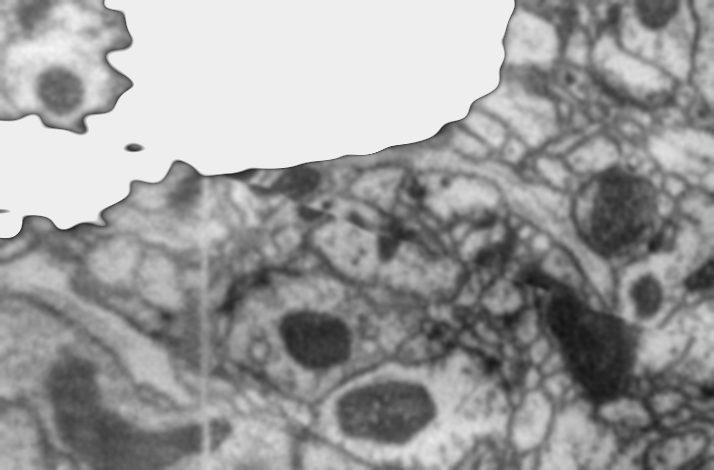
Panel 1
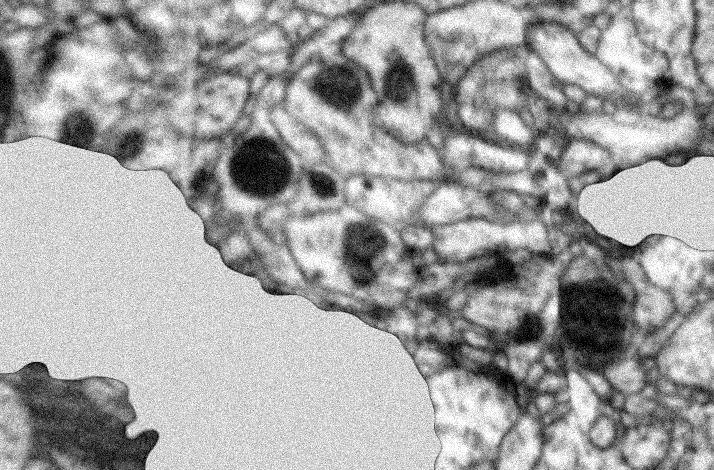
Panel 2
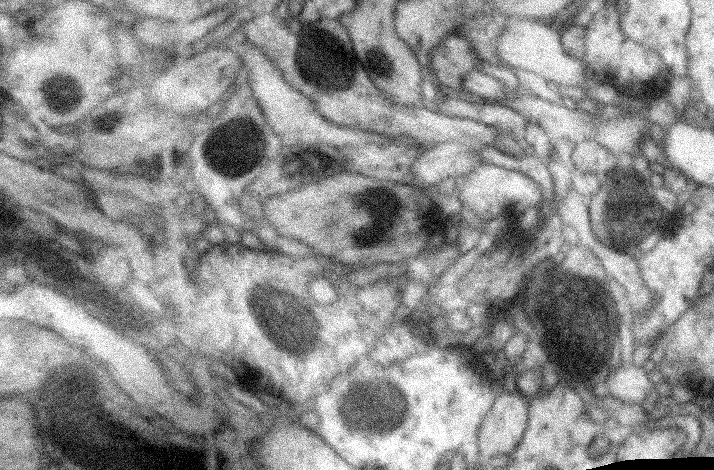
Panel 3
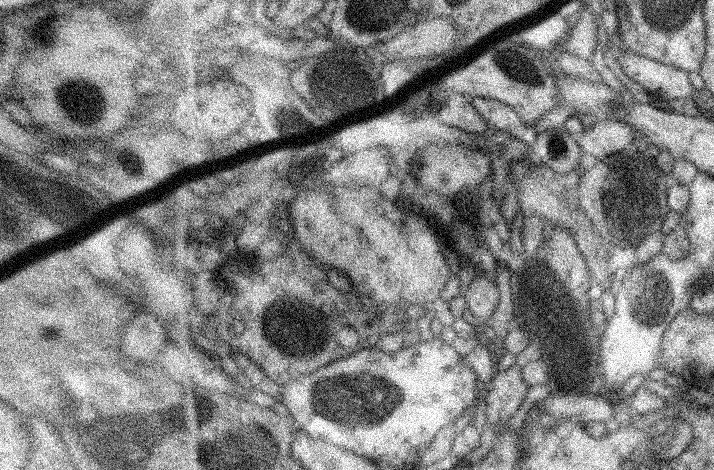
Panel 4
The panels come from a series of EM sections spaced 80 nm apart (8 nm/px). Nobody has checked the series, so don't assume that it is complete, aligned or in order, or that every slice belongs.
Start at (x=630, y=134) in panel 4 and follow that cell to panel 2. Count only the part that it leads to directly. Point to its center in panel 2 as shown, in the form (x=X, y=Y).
(x=581, y=156)

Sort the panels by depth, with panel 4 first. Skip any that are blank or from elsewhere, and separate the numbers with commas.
4, 1, 3, 2

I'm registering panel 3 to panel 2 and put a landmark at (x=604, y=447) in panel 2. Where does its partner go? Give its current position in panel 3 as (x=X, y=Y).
(x=599, y=461)

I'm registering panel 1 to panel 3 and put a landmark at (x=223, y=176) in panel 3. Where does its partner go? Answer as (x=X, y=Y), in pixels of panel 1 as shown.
(x=262, y=200)

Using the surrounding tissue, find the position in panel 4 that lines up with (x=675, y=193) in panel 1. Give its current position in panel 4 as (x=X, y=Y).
(x=688, y=180)

